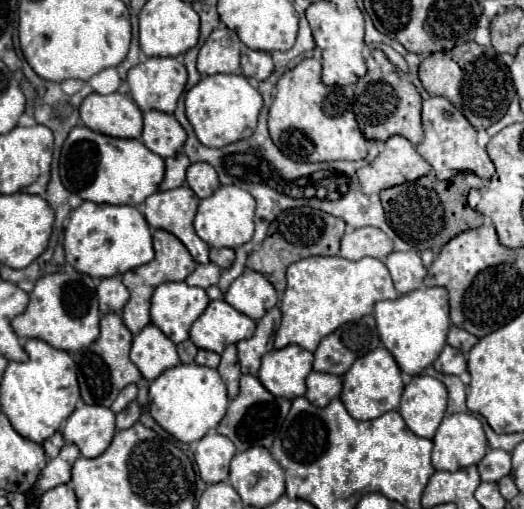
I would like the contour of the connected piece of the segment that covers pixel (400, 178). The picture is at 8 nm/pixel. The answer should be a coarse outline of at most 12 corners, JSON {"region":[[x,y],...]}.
{"region":[[394,135],[358,169],[366,195],[430,171],[408,139]]}

